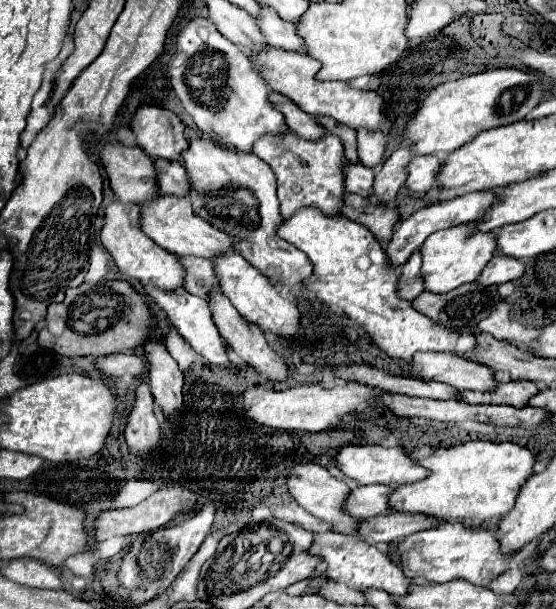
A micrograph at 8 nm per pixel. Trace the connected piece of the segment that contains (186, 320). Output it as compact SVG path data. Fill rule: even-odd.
M148 290L148 294L158 302L160 308L166 310L168 320L178 328L178 332L184 336L184 340L198 352L202 354L210 364L218 364L218 366L230 366L230 358L228 358L228 346L222 340L214 320L212 320L212 312L206 300L192 296L190 292L164 292L164 290Z

